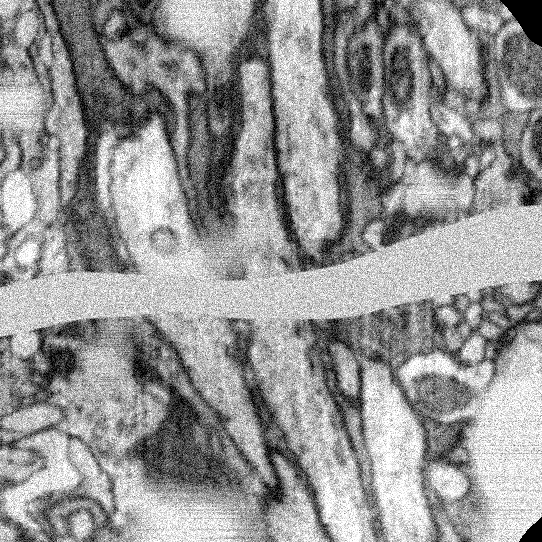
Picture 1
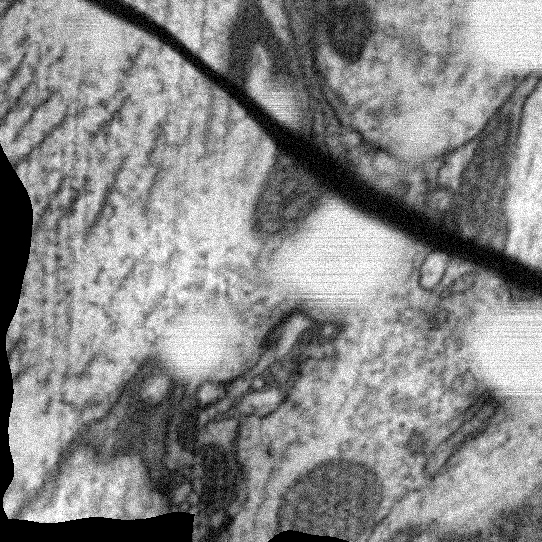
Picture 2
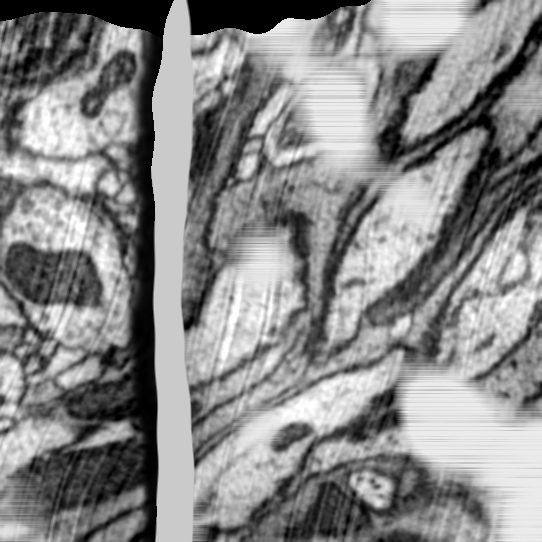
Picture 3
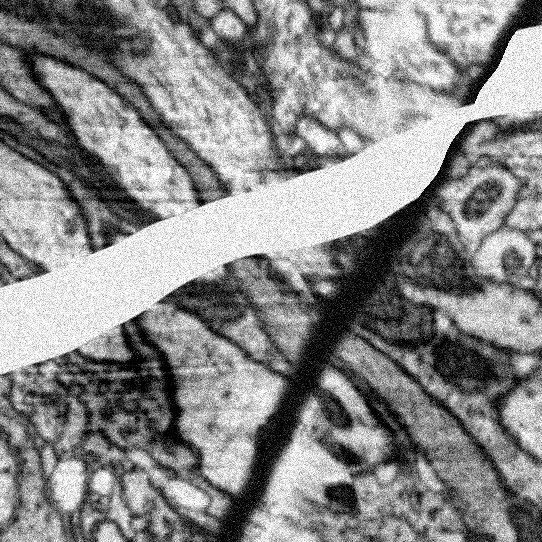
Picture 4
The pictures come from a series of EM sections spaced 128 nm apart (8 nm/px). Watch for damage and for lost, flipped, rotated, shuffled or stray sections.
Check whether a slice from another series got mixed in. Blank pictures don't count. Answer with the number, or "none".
2

